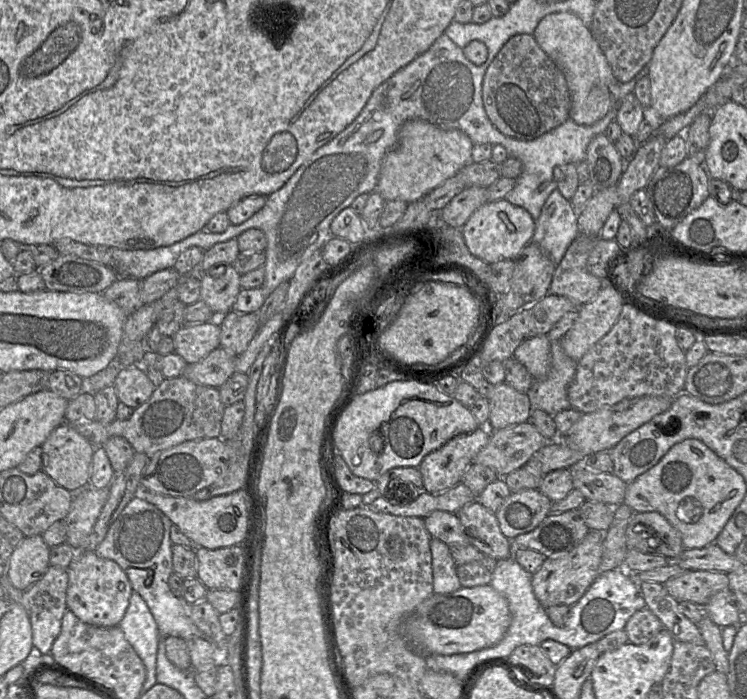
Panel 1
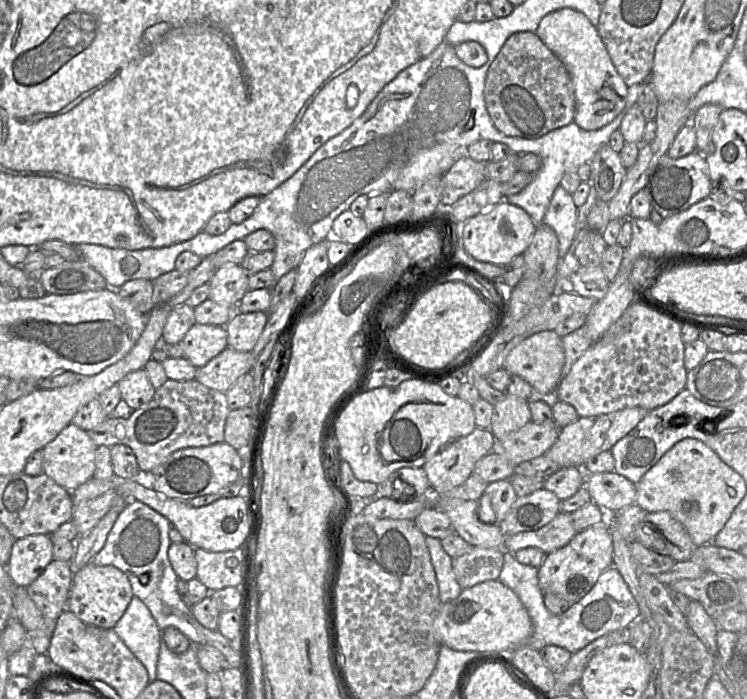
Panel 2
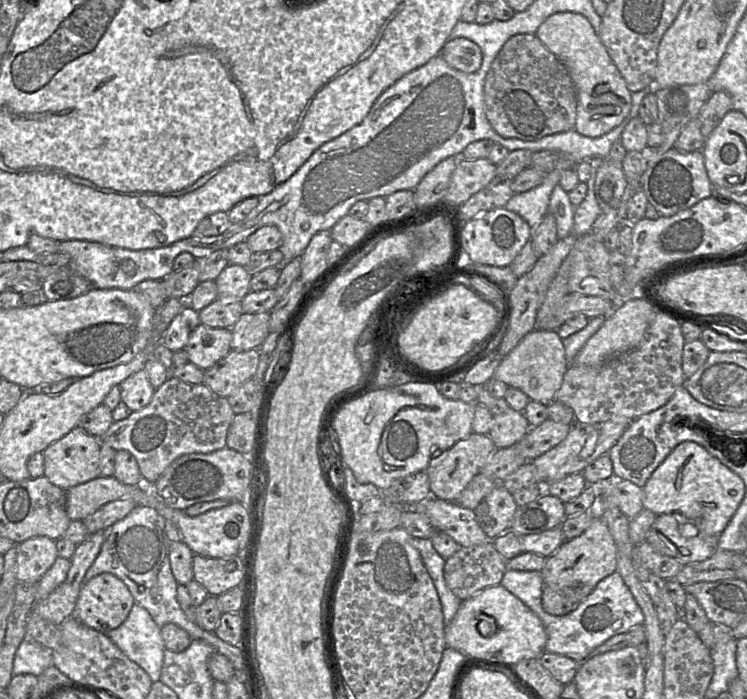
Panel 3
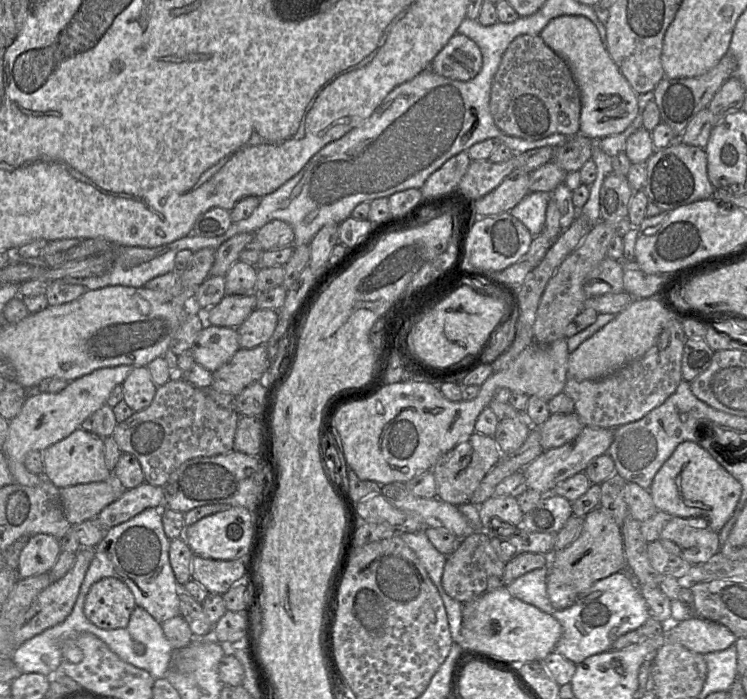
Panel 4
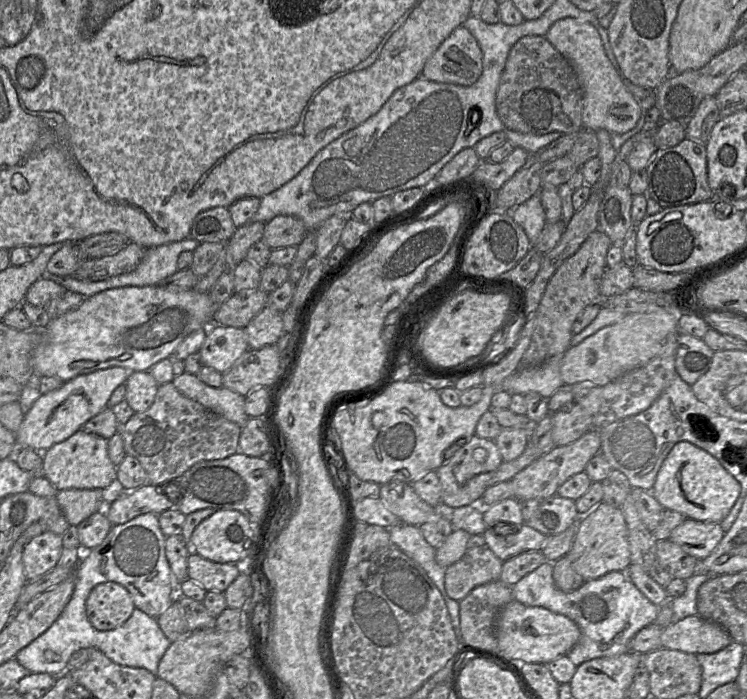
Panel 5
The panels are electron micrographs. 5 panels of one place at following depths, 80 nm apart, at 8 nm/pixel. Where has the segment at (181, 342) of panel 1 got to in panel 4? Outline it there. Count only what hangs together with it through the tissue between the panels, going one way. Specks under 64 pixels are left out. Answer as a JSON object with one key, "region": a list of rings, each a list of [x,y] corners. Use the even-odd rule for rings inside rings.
{"region":[[[206,324],[191,350],[195,362],[214,372],[240,349],[237,328]]]}

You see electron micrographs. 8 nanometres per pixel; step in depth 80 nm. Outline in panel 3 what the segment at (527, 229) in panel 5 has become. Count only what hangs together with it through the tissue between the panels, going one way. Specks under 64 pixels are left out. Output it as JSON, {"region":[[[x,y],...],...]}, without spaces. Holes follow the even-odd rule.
{"region":[[[558,169],[549,172],[539,186],[527,192],[514,194],[505,208],[521,216],[533,232],[548,213],[550,197],[559,183],[561,173]]]}

